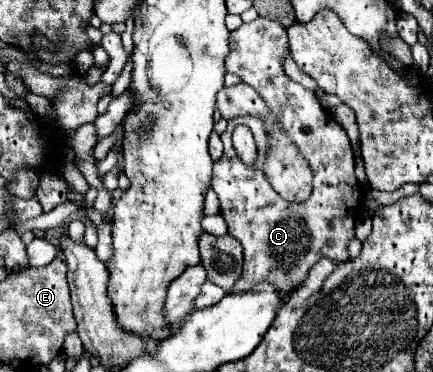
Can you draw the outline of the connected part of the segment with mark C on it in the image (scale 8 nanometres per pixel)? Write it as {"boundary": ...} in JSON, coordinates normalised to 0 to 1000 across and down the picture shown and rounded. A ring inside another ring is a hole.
{"boundary":[[[596,46],[531,89],[522,191],[550,202],[568,228],[596,245],[628,309],[637,309],[656,358],[670,363],[693,417],[711,433],[725,470],[716,530],[697,546],[670,546],[619,492],[605,460],[624,406],[619,352],[610,320],[591,309],[527,325],[522,352],[508,363],[517,379],[517,417],[494,438],[490,470],[490,508],[508,535],[508,573],[527,599],[527,626],[564,664],[564,723],[536,782],[573,782],[600,755],[619,755],[642,777],[651,804],[702,761],[721,712],[744,691],[776,707],[808,696],[804,653],[818,637],[818,578],[836,562],[836,497],[818,470],[818,411],[804,363],[734,277],[725,245],[702,239],[656,196],[656,153],[665,137],[661,73],[642,56]],[[545,336],[568,336],[587,358],[596,390],[596,433],[587,449],[568,449],[540,411],[536,352]]]}

